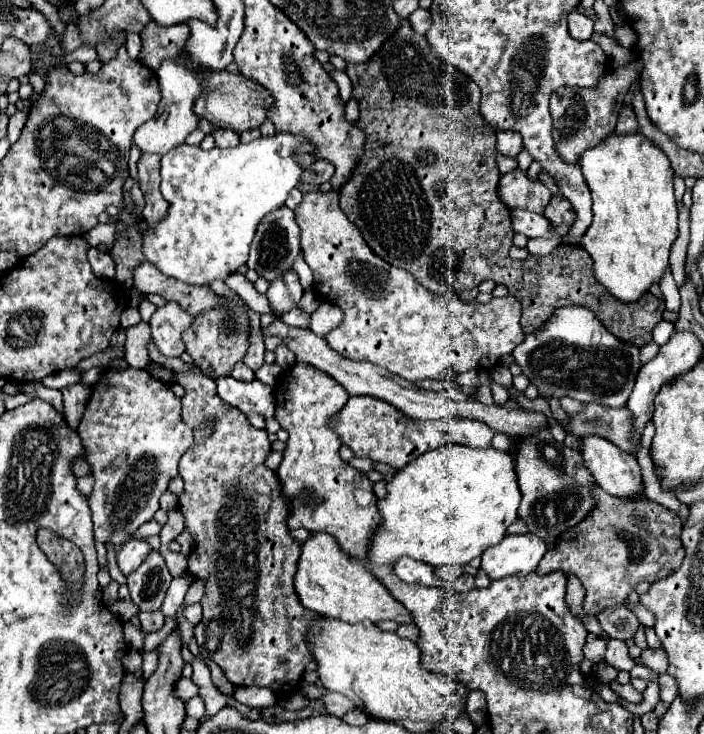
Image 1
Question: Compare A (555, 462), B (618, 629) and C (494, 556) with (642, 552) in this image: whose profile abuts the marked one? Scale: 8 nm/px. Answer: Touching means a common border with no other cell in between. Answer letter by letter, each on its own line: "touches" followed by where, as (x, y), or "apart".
A: touches (586, 516)
B: touches (607, 606)
C: touches (539, 561)

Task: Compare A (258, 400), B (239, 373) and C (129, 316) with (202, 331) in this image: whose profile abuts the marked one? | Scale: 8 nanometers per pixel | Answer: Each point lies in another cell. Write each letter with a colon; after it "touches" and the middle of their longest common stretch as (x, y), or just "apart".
A: touches (222, 376)
B: touches (233, 366)
C: apart

